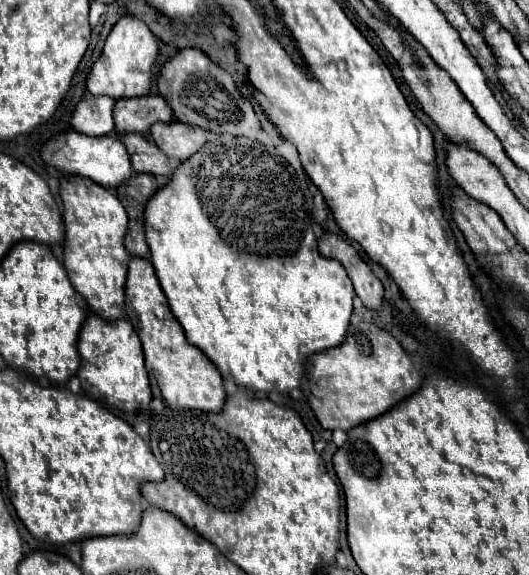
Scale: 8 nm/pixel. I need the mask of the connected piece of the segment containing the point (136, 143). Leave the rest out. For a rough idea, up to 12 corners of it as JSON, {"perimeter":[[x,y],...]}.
{"perimeter":[[113,135],[125,143],[135,173],[171,177],[171,161],[141,135]]}

